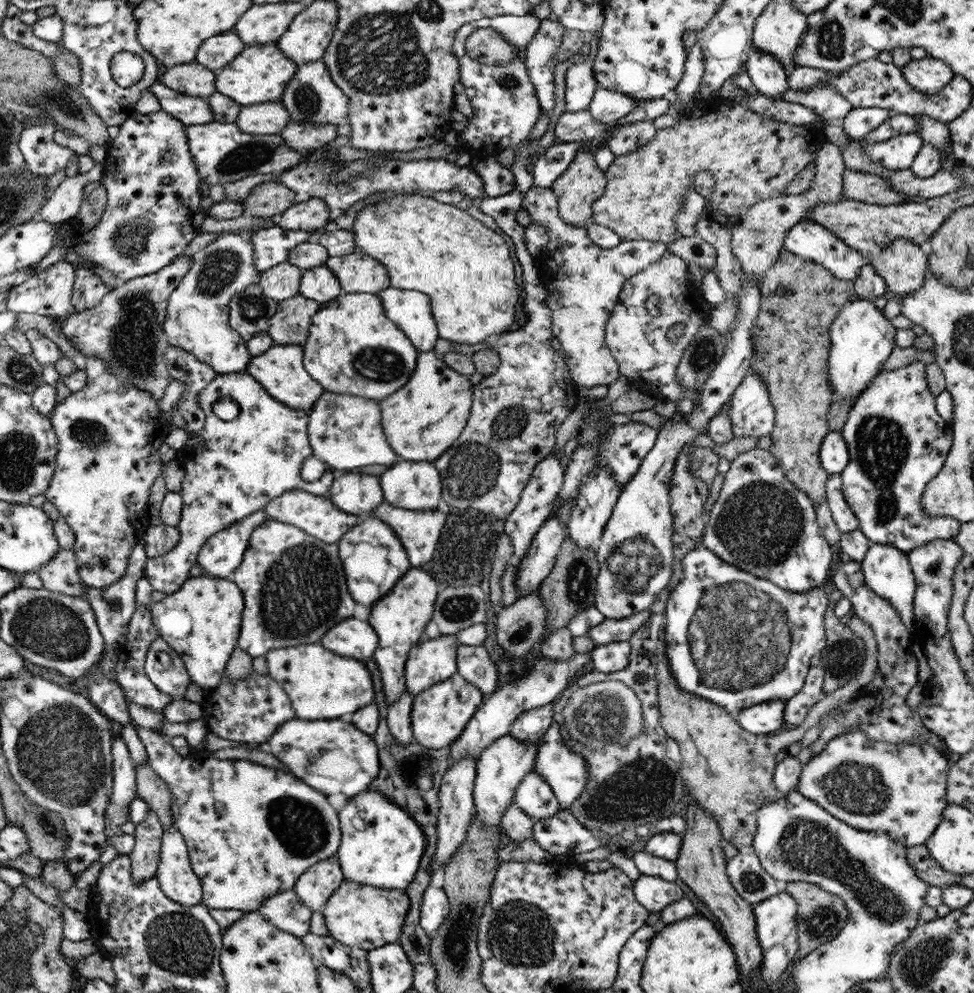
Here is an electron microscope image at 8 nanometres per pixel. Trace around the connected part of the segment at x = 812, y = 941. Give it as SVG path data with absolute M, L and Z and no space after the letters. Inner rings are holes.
M801 881L788 883L785 892L796 901L800 959L808 956L818 946L836 938L840 929L849 920L845 902L840 897L830 894L818 886Z

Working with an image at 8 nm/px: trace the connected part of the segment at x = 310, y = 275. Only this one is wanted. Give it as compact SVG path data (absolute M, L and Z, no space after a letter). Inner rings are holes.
M325 264L315 266L302 273L300 296L314 299L324 306L342 294L339 278Z

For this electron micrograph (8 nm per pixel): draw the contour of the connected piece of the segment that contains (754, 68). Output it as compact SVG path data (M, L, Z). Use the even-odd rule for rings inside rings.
M755 48L746 60L748 73L757 92L778 101L789 88L787 71L783 66L763 50Z

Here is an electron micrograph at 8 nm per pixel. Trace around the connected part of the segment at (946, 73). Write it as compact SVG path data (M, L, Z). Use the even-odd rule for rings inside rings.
M930 56L919 60L912 59L901 68L901 71L906 82L923 94L940 92L955 75L951 66Z

